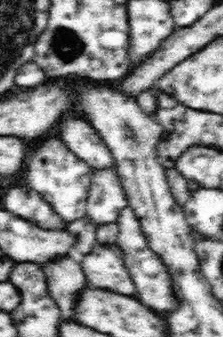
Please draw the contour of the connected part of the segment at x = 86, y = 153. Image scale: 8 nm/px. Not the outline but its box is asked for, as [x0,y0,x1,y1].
[61,118,115,171]

